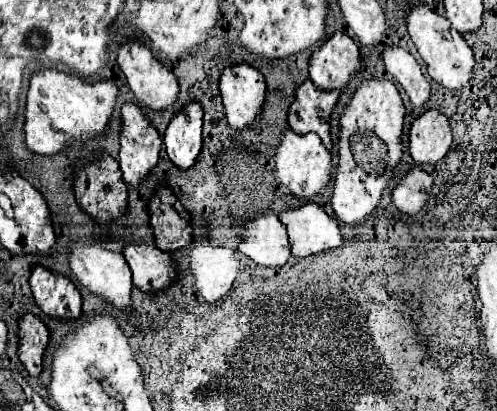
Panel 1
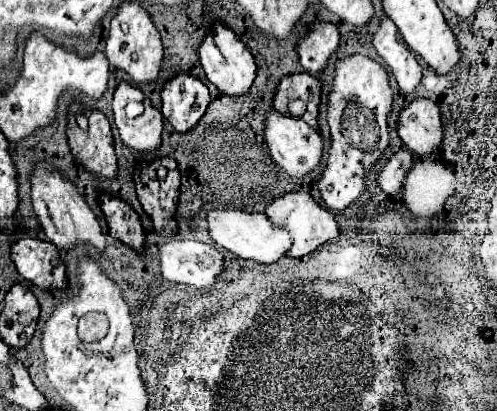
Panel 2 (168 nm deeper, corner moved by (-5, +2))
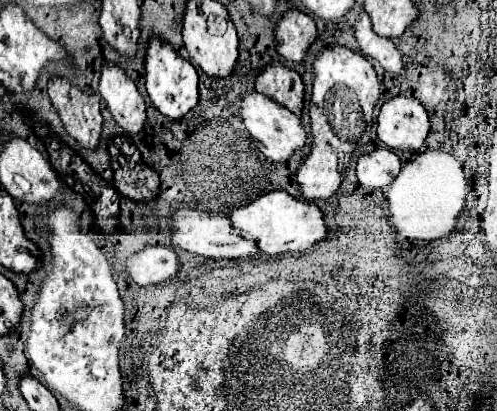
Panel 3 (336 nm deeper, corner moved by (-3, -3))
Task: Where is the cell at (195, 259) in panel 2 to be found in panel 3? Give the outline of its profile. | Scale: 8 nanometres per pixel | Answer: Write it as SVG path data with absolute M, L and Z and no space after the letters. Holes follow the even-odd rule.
M147 247L127 261L127 271L137 285L157 285L181 271L181 261L171 247Z

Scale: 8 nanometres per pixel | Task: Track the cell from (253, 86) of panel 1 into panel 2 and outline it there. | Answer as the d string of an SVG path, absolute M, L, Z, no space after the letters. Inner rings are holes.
M215 22L213 30L207 32L207 36L203 40L205 42L201 42L201 46L199 46L199 62L201 62L209 82L213 82L223 94L229 94L229 96L245 94L245 90L249 90L249 86L253 84L253 78L257 72L257 66L253 62L251 52L247 50L247 46L223 22Z

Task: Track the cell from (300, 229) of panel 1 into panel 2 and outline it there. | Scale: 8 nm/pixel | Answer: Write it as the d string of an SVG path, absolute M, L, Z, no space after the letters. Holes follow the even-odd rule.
M287 192L287 194L275 198L265 208L265 216L269 218L269 222L279 224L279 226L285 226L289 230L293 244L287 250L287 256L293 256L293 258L301 258L301 256L313 252L317 246L321 246L321 244L325 244L325 242L329 242L329 240L333 240L333 238L339 236L335 214L331 210L323 208L307 192Z

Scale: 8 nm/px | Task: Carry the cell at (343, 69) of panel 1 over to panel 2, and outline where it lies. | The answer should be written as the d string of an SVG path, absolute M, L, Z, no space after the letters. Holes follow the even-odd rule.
M315 22L307 34L297 42L297 54L299 54L299 62L301 66L311 72L317 74L325 68L329 56L337 50L339 46L339 32L333 24L329 22Z

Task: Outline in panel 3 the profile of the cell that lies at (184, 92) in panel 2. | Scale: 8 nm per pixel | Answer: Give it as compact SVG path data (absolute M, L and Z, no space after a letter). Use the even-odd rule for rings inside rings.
M153 39L149 43L149 51L145 57L145 71L147 71L147 93L155 105L155 109L171 121L183 119L197 103L199 103L199 75L197 69L181 59L173 47Z

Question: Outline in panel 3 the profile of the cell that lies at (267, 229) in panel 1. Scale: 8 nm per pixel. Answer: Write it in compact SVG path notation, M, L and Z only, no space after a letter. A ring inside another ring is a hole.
M177 211L171 217L173 229L171 229L171 243L191 251L191 253L199 253L211 259L243 259L243 257L255 257L259 255L259 245L253 239L243 239L241 235L235 235L233 227L231 227L231 219L227 219L227 215L213 215L213 213L203 213L203 211Z

